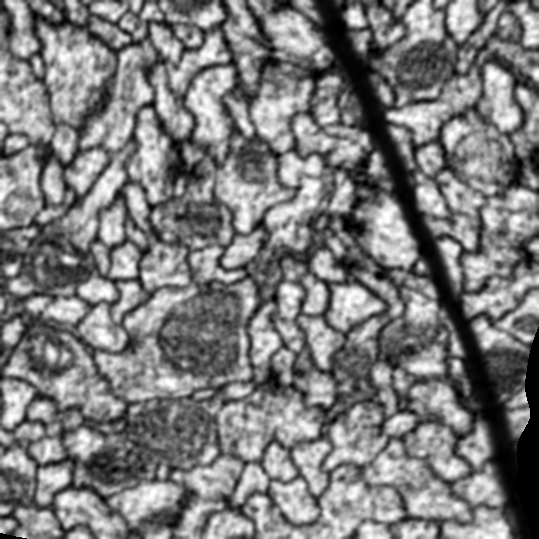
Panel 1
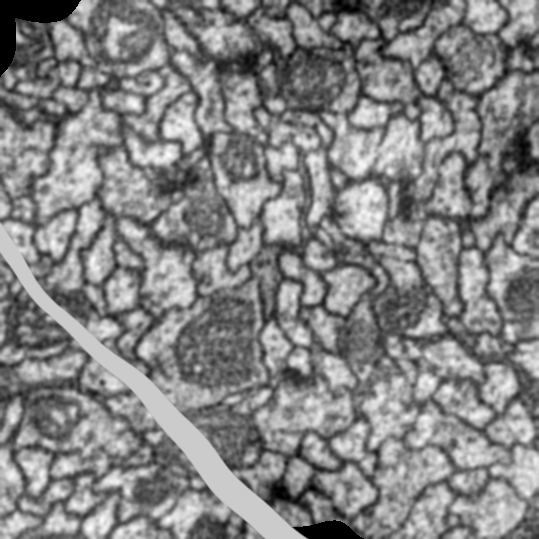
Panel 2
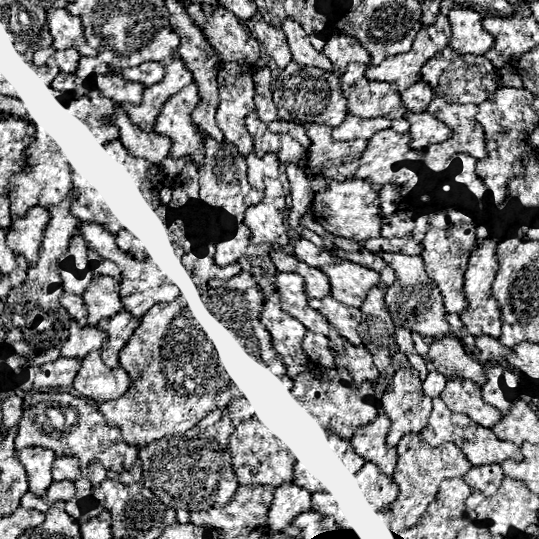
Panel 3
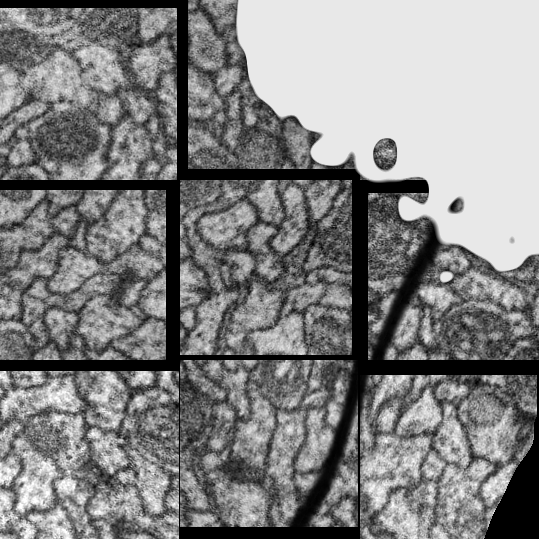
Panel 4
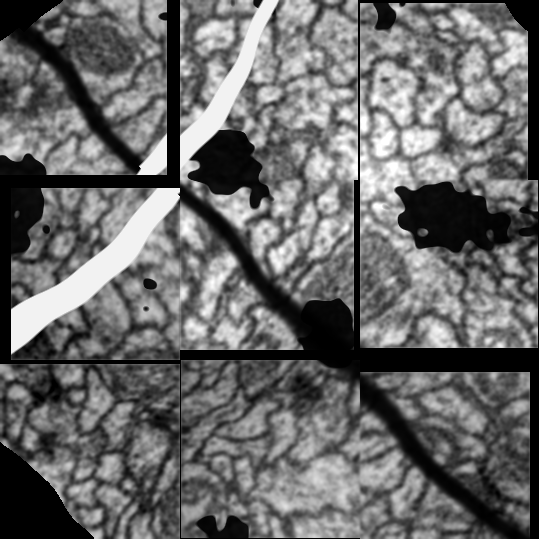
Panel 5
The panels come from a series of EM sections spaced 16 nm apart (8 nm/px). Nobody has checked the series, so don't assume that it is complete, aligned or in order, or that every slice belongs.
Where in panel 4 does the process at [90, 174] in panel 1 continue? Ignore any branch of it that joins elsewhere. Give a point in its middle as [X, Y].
[425, 413]

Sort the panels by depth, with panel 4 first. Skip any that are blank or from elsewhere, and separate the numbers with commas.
4, 2, 5, 3, 1

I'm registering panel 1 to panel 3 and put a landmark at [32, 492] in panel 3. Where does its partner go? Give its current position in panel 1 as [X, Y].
[1, 423]

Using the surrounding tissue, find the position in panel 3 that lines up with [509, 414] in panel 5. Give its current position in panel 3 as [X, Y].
[11, 404]

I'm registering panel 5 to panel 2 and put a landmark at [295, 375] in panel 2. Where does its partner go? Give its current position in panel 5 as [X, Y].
[343, 194]

